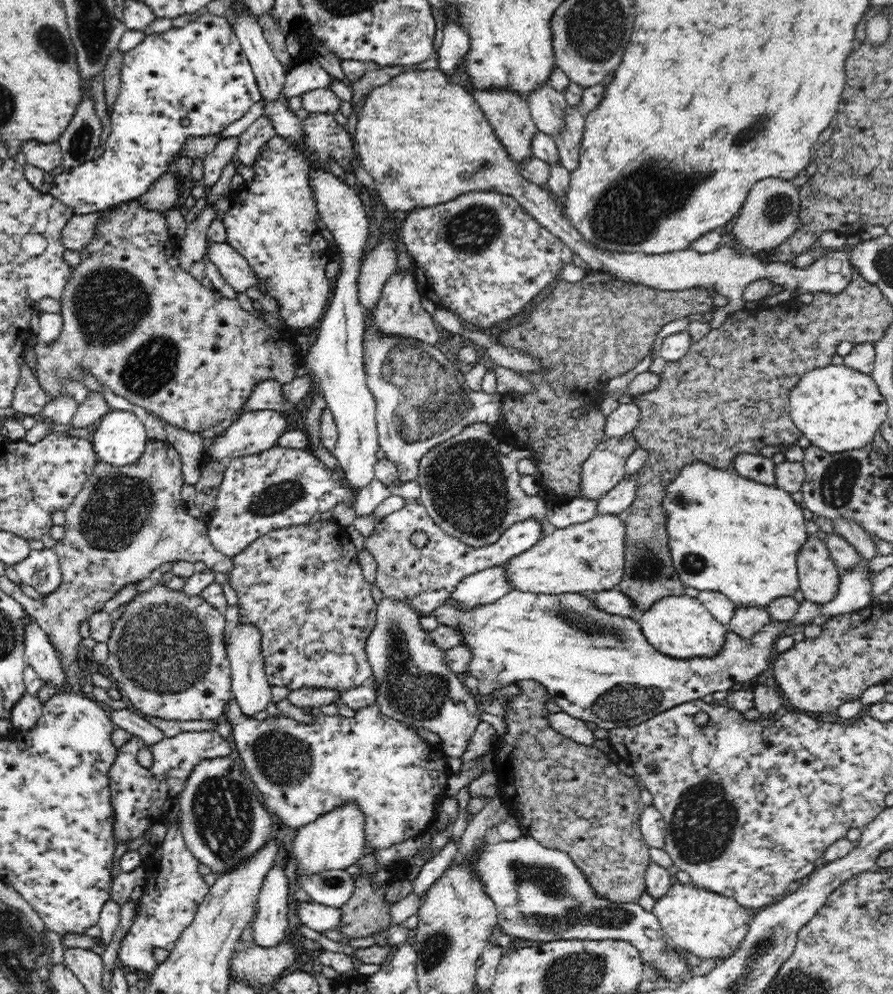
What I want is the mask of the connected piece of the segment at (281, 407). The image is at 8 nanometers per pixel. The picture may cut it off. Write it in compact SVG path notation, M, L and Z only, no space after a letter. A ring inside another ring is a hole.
M268 378L268 380L261 380L256 383L245 402L242 412L244 414L244 412L256 410L274 410L281 413L290 412L292 408L294 406L282 399L282 384Z

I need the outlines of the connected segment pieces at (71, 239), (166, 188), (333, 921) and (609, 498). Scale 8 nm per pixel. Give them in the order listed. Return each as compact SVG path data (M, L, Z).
M99 212L70 218L60 232L60 243L64 250L78 251L86 246L86 242L94 238L94 226L102 216Z
M166 173L150 187L145 195L137 197L136 200L141 202L142 206L163 213L166 210L176 209L178 198L180 198L178 177L174 177L174 173Z
M315 901L298 902L296 904L296 917L302 925L318 933L333 930L339 925L342 914L339 909L326 907Z
M638 474L626 477L610 488L606 494L599 498L599 514L619 514L626 510L635 499L638 485Z

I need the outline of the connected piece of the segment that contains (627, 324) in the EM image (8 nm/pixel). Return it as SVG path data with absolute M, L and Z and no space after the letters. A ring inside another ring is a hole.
M590 269L578 282L555 280L550 284L550 290L546 290L540 296L542 300L528 314L528 320L532 320L528 322L528 326L518 324L510 326L506 332L492 334L494 342L498 345L524 351L526 355L538 359L540 363L540 368L536 372L529 370L516 372L522 379L528 379L534 390L530 392L512 390L510 393L502 394L503 418L492 426L501 441L509 442L514 449L529 448L532 451L532 456L529 458L536 466L535 480L540 485L540 491L546 491L546 494L552 496L550 499L552 505L560 505L576 498L588 499L581 494L583 464L590 453L608 438L605 430L607 416L603 414L600 406L608 380L626 374L640 364L648 356L658 332L665 324L684 319L691 314L704 315L706 312L715 312L716 296L717 292L705 288L658 290L638 282L624 282L609 273ZM585 408L586 414L572 418L572 411Z

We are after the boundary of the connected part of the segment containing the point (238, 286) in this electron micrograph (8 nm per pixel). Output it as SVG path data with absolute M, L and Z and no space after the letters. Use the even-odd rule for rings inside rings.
M212 242L207 248L208 258L218 267L222 278L238 293L256 284L256 273L248 261L228 243Z

